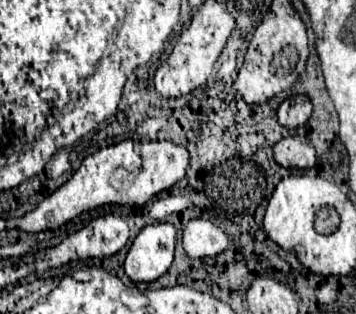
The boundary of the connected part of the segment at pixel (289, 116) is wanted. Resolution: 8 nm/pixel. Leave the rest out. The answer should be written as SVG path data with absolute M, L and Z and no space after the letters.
M304 94L290 96L278 106L278 122L284 128L298 128L306 124L310 116L312 116L312 104L310 98Z

